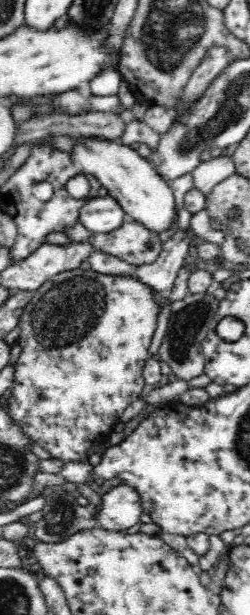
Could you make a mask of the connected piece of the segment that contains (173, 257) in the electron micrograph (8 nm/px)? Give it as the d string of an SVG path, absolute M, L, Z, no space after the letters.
M178 231L172 239L164 242L163 253L156 262L135 267L135 279L151 290L168 296L175 288L175 280L183 269L189 252L187 240L184 240L183 234Z

